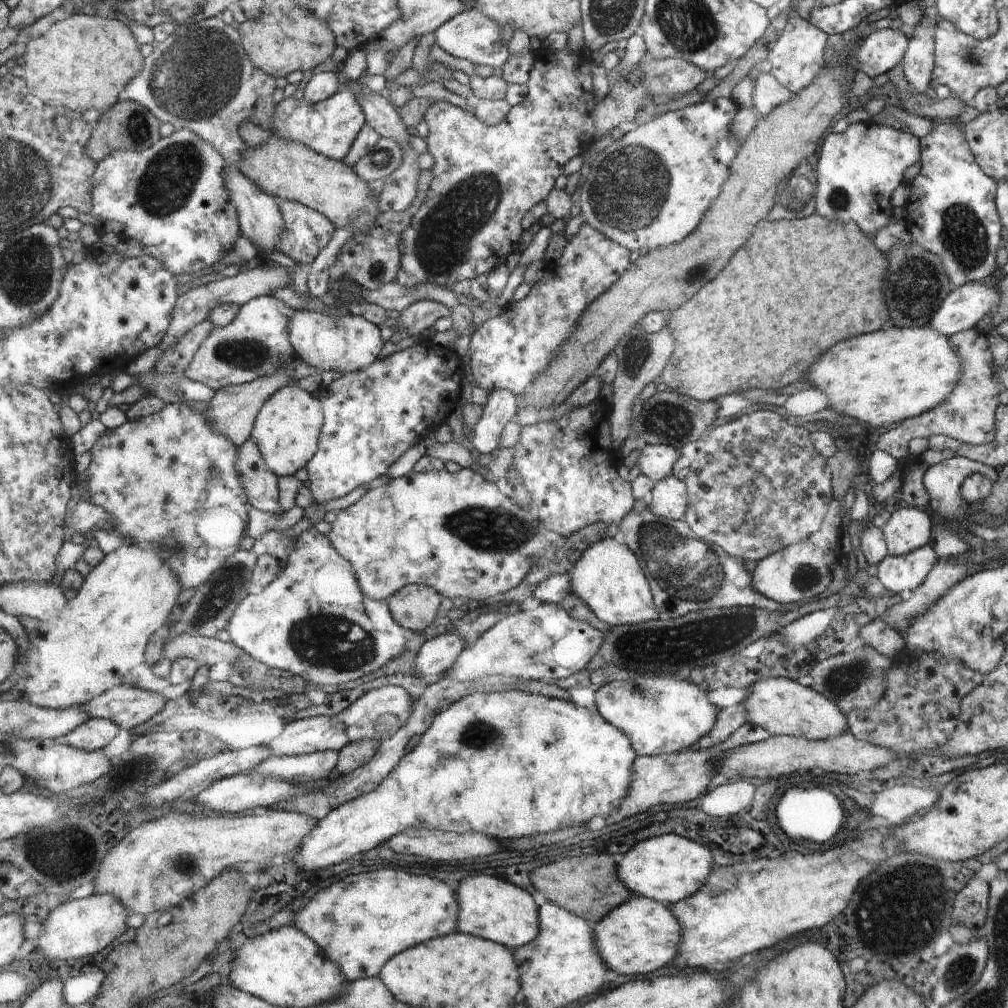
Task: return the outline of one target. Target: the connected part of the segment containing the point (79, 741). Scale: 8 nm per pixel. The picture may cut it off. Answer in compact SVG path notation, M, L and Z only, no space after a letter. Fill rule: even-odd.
M88 719L66 735L68 744L83 751L99 751L106 748L120 734L120 725L110 719Z

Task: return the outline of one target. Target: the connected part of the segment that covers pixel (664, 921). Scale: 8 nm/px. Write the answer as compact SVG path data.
M634 895L605 918L592 924L596 950L604 964L616 974L650 974L662 966L671 966L681 944L681 926L670 906Z

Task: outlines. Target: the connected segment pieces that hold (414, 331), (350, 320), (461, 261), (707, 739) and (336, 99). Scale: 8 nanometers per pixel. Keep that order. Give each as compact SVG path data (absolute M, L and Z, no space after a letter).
M420 299L407 306L400 313L397 322L405 331L403 337L420 336L423 330L434 326L438 318L446 318L446 316L451 316L451 310L447 306L436 301Z
M306 310L294 311L289 322L289 338L296 359L316 368L319 373L335 370L342 375L368 369L378 359L384 344L378 325L370 324L361 315L326 315Z
M568 47L561 51L541 50L536 53L533 60L532 68L529 72L529 79L525 84L527 86L527 93L525 99L516 106L510 107L510 112L506 118L495 125L484 124L474 113L464 111L461 107L452 105L448 101L438 101L432 105L423 116L427 122L429 132L425 137L427 144L427 152L434 158L434 164L429 170L431 172L431 179L429 182L428 192L426 198L421 202L420 208L417 210L416 216L412 220L412 224L402 234L402 241L400 242L401 249L401 268L397 274L396 281L402 286L416 288L418 285L426 283L434 283L449 287L461 280L476 279L480 274L488 274L490 270L494 270L498 264L506 262L506 257L512 252L514 248L514 238L510 238L510 234L520 234L520 220L524 218L524 214L547 199L547 196L554 188L556 178L562 174L564 166L568 160L572 160L576 154L582 155L582 150L588 150L588 142L595 140L594 138L594 120L590 116L588 106L596 106L596 98L592 90L592 76L590 76L590 64L588 60L584 62L582 53L573 54L568 50Z
M745 704L720 710L716 724L710 733L705 734L696 744L690 745L692 751L707 749L724 742L740 725L747 723Z
M349 87L339 89L330 98L310 105L304 99L283 99L275 106L273 119L270 122L274 134L297 143L305 144L312 150L337 161L344 161L357 138L357 134L366 125L365 113L360 99Z

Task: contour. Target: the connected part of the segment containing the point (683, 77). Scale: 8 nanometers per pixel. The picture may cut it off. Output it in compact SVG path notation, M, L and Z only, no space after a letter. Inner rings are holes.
M644 55L636 68L641 70L649 94L653 96L674 96L684 94L698 86L706 78L705 70L683 58L655 59Z

